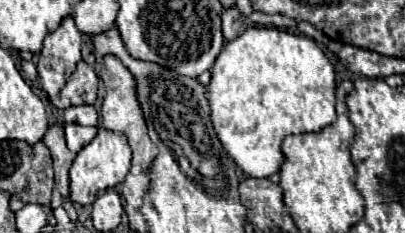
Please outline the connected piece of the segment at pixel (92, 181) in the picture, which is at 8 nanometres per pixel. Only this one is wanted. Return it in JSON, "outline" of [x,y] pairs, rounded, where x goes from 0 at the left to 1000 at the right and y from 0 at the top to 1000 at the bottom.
{"outline":[[[247,541],[237,592],[193,652],[173,712],[173,858],[193,884],[217,884],[237,858],[237,833],[247,815],[272,815],[301,790],[321,730],[321,678],[326,652],[311,592],[291,567],[272,567]]]}

